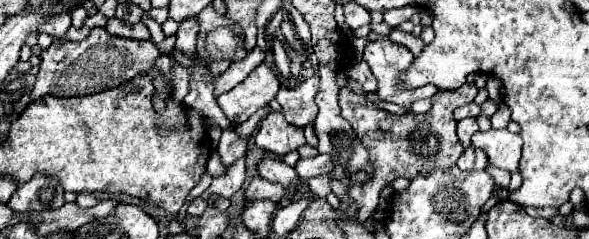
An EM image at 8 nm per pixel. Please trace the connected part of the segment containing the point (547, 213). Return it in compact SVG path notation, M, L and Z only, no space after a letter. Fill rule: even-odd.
M526 207L526 211L532 215L532 217L542 217L542 219L552 219L554 215L558 215L558 209L556 207Z

